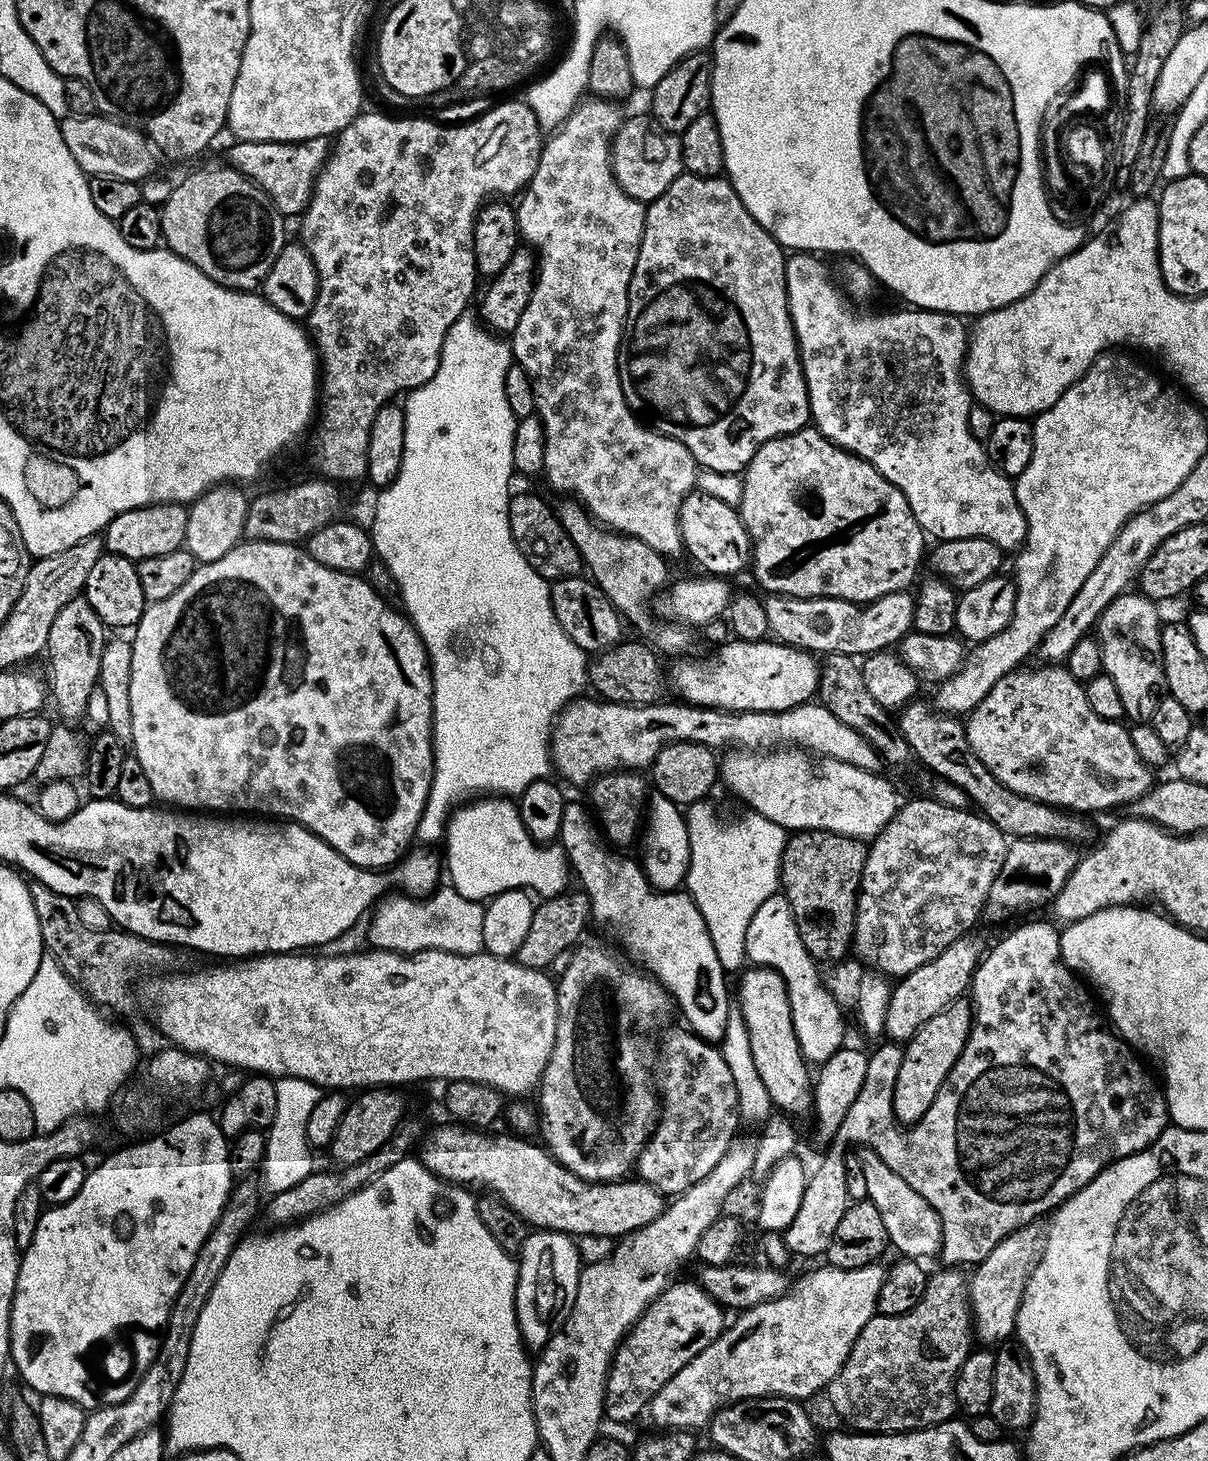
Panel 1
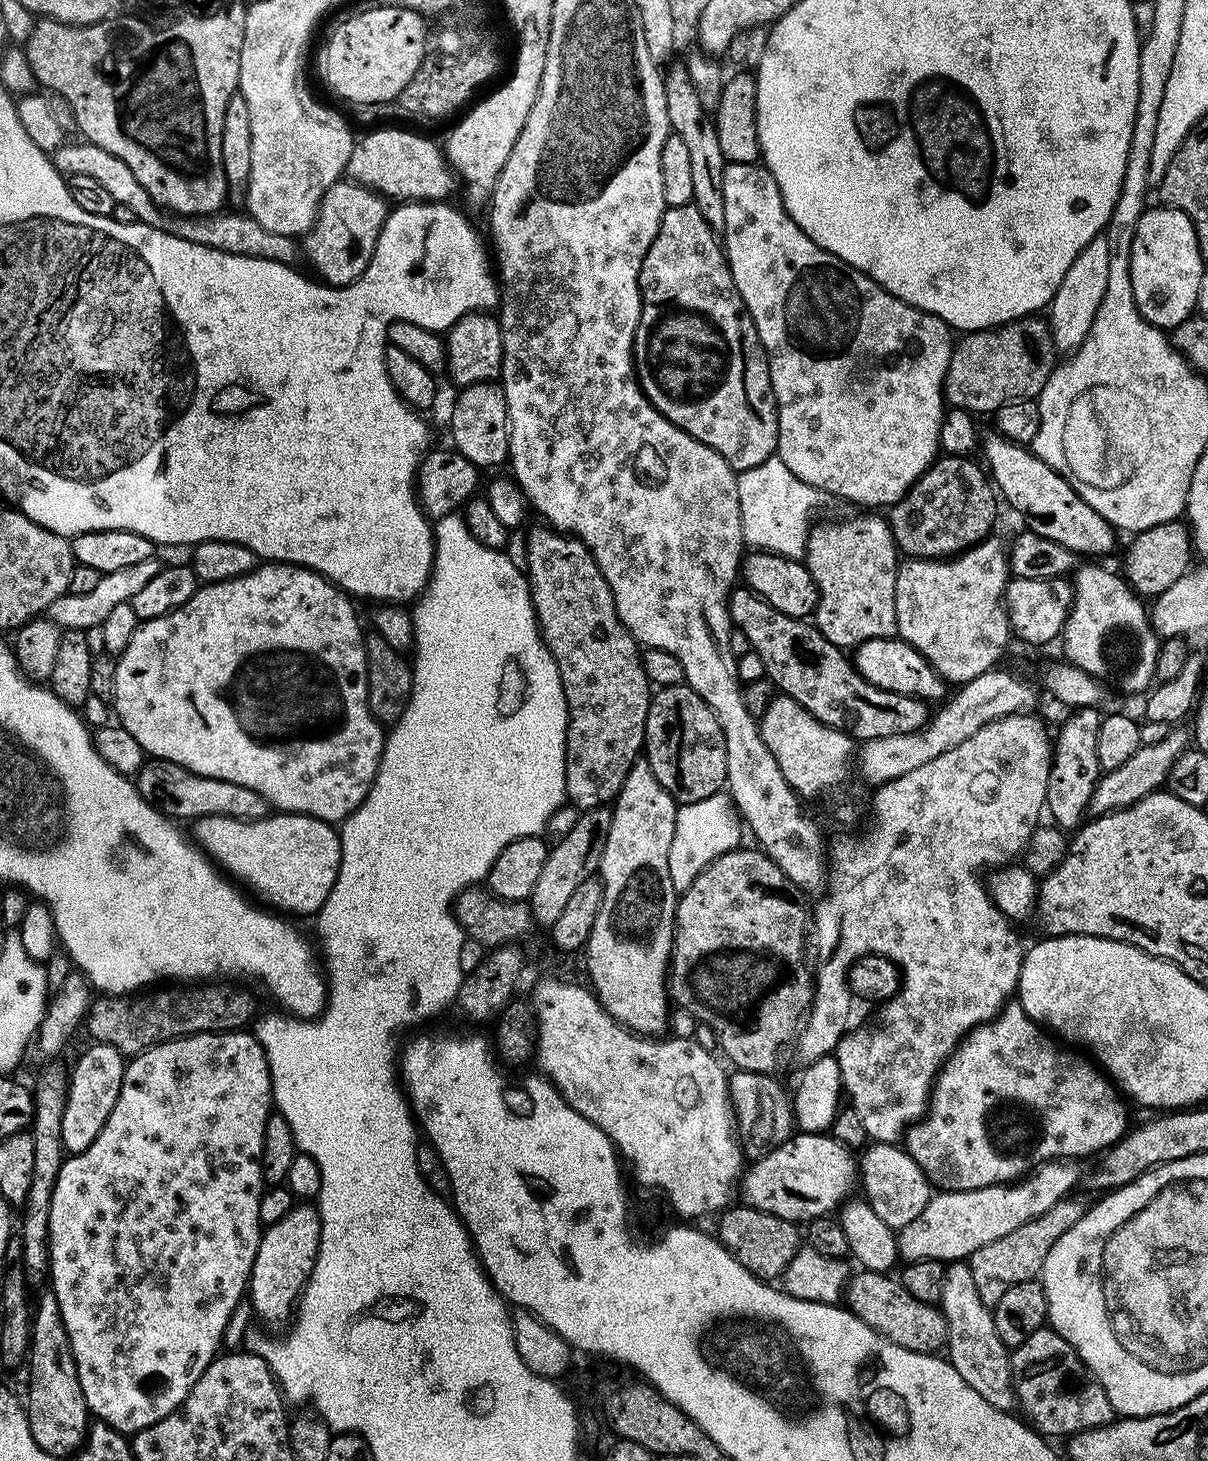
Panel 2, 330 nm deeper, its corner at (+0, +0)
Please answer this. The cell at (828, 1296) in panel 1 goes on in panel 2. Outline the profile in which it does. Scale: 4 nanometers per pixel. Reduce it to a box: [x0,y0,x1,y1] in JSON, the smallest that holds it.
[899,1158,1082,1261]

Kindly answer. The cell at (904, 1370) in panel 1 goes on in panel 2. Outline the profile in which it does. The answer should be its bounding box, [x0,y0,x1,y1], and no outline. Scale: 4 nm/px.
[966,1194,1086,1306]

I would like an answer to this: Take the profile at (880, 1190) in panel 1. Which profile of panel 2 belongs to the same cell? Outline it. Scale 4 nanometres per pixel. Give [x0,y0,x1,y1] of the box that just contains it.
[938,1262,1017,1412]

